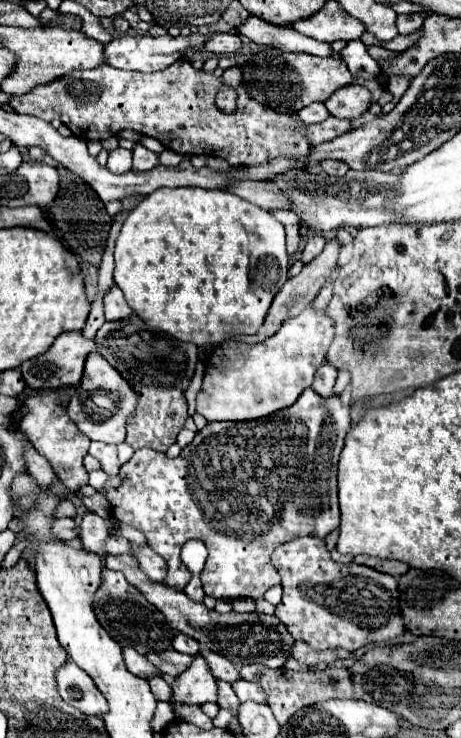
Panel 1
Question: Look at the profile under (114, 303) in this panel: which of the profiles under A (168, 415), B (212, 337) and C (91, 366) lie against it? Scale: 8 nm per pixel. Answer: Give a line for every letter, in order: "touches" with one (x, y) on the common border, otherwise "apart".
A: touches (120, 319)
B: touches (124, 297)
C: apart

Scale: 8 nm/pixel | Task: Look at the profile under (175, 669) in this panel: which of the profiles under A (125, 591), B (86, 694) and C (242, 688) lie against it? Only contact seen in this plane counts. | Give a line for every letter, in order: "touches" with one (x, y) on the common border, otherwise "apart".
A: touches (157, 651)
B: apart
C: apart

